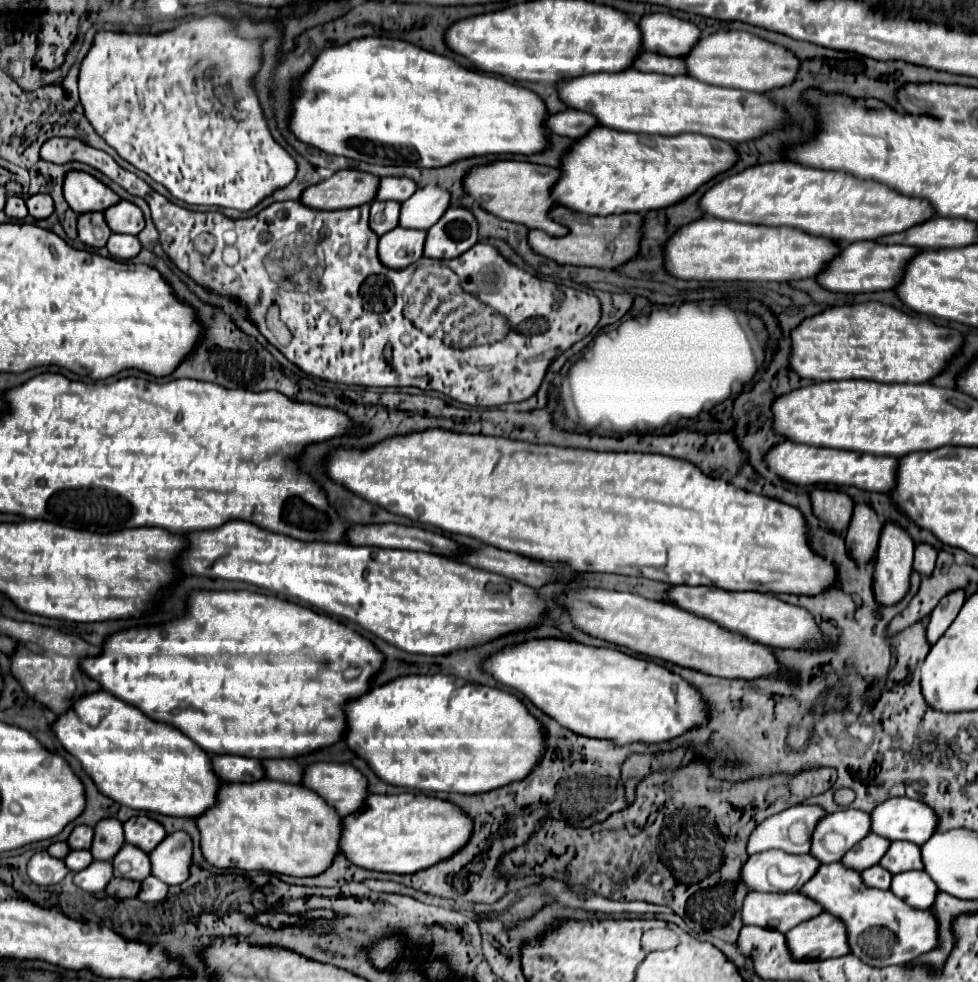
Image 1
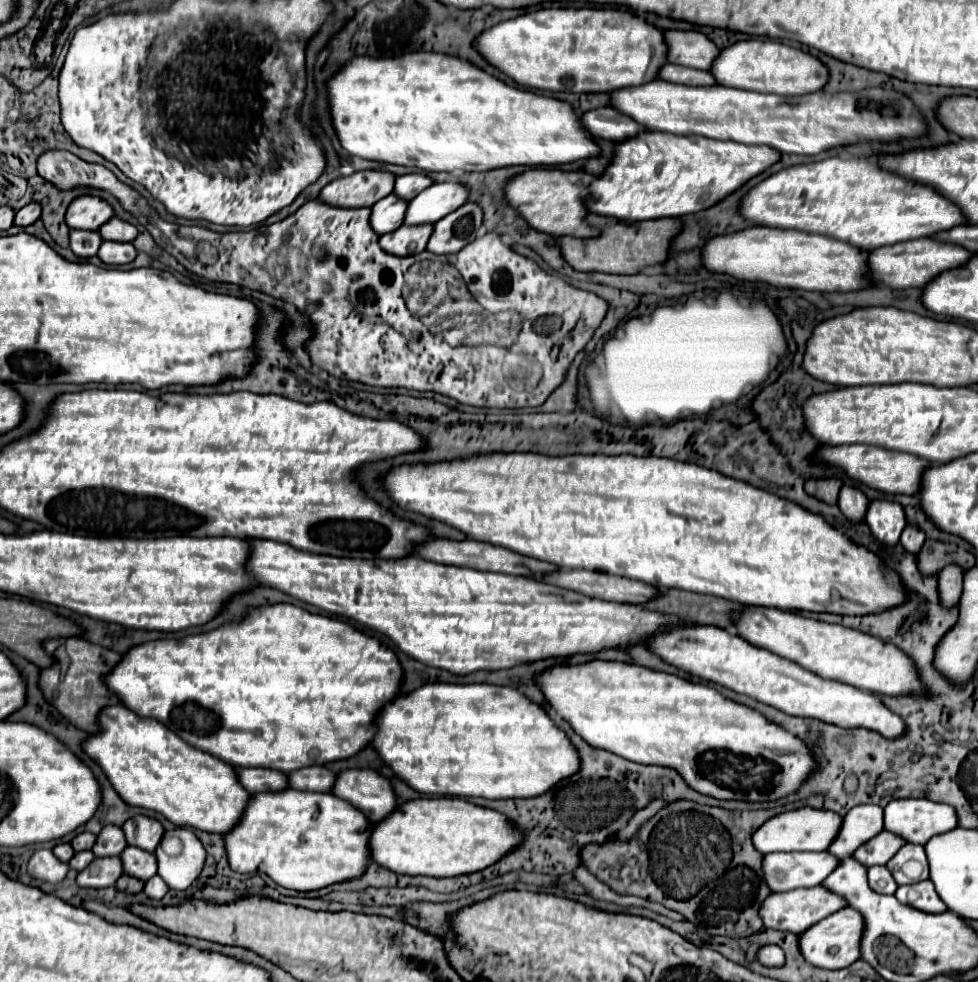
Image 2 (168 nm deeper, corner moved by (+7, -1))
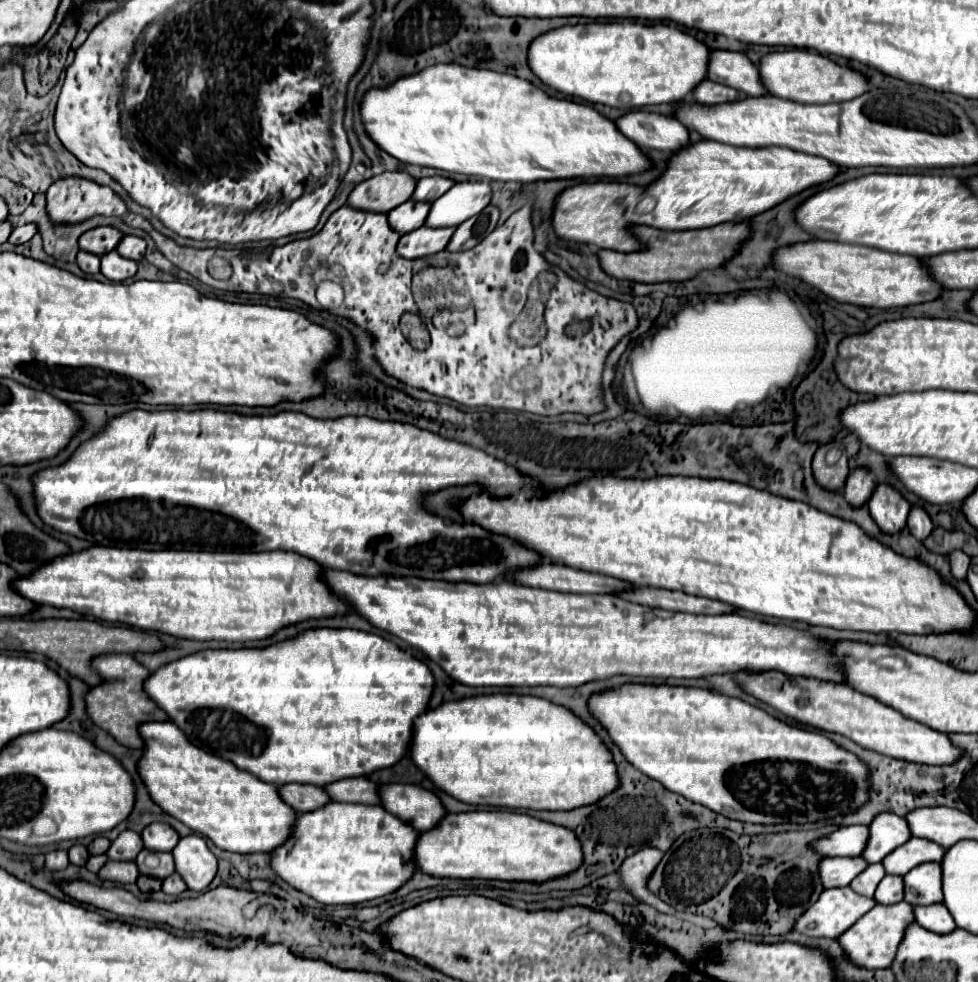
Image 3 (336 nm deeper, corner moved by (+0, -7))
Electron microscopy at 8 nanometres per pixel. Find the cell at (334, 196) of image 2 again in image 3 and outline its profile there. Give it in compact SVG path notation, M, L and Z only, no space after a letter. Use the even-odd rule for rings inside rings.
M382 173L358 183L350 195L348 205L360 211L388 213L400 203L408 201L416 187L416 179L406 173Z

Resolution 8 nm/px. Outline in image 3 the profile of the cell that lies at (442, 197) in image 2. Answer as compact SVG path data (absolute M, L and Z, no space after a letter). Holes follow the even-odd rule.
M486 179L454 183L442 197L438 197L428 213L426 227L456 227L478 215L492 197L492 183Z

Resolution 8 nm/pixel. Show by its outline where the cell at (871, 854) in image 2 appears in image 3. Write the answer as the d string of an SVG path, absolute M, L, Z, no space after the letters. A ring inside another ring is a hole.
M912 837L904 847L896 847L892 855L886 855L882 865L888 875L906 875L912 867L924 863L924 861L940 861L944 855L944 847L928 841Z

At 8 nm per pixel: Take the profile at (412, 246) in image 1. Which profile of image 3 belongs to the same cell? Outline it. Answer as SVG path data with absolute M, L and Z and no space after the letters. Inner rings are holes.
M420 227L412 233L402 235L398 245L396 245L396 251L404 259L428 257L428 255L434 255L434 253L442 251L446 247L446 243L450 241L452 233L454 233L454 227L446 227L446 229Z

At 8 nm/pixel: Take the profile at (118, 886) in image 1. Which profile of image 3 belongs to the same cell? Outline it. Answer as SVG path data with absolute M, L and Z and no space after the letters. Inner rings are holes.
M140 875L140 877L138 877L138 881L136 881L136 885L138 885L138 889L140 889L142 893L154 893L154 891L160 891L162 881L160 881L160 879L156 879L156 877Z

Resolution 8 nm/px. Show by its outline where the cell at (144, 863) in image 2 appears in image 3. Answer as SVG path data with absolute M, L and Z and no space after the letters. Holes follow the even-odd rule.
M142 849L136 859L138 871L142 875L150 875L156 879L166 879L174 873L174 859L170 853L154 853L148 849Z

